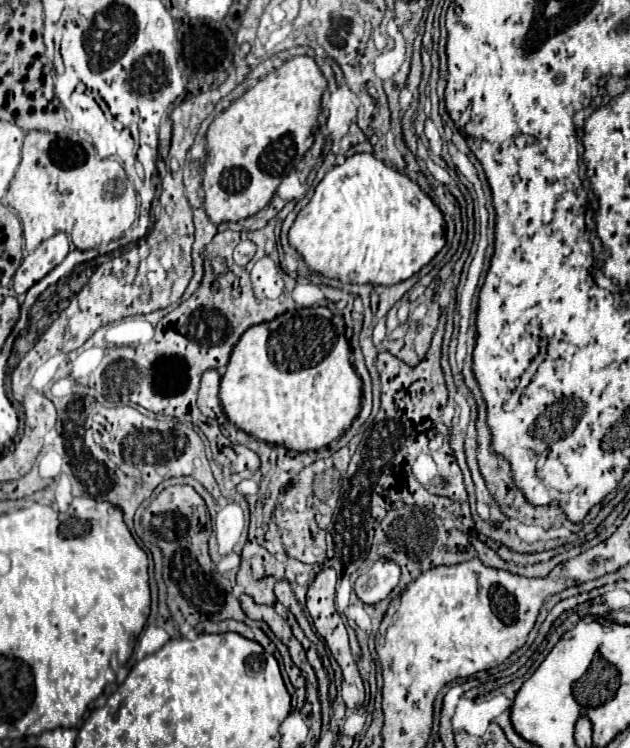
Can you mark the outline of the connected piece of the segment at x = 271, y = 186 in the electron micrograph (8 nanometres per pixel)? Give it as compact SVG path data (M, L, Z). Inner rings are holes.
M294 56L280 68L264 76L254 88L246 90L244 96L234 100L222 114L214 118L206 134L206 162L202 182L204 208L214 224L250 218L270 204L278 184L298 166L298 162L314 142L314 132L318 130L320 116L320 98L326 86L328 82L314 58Z

